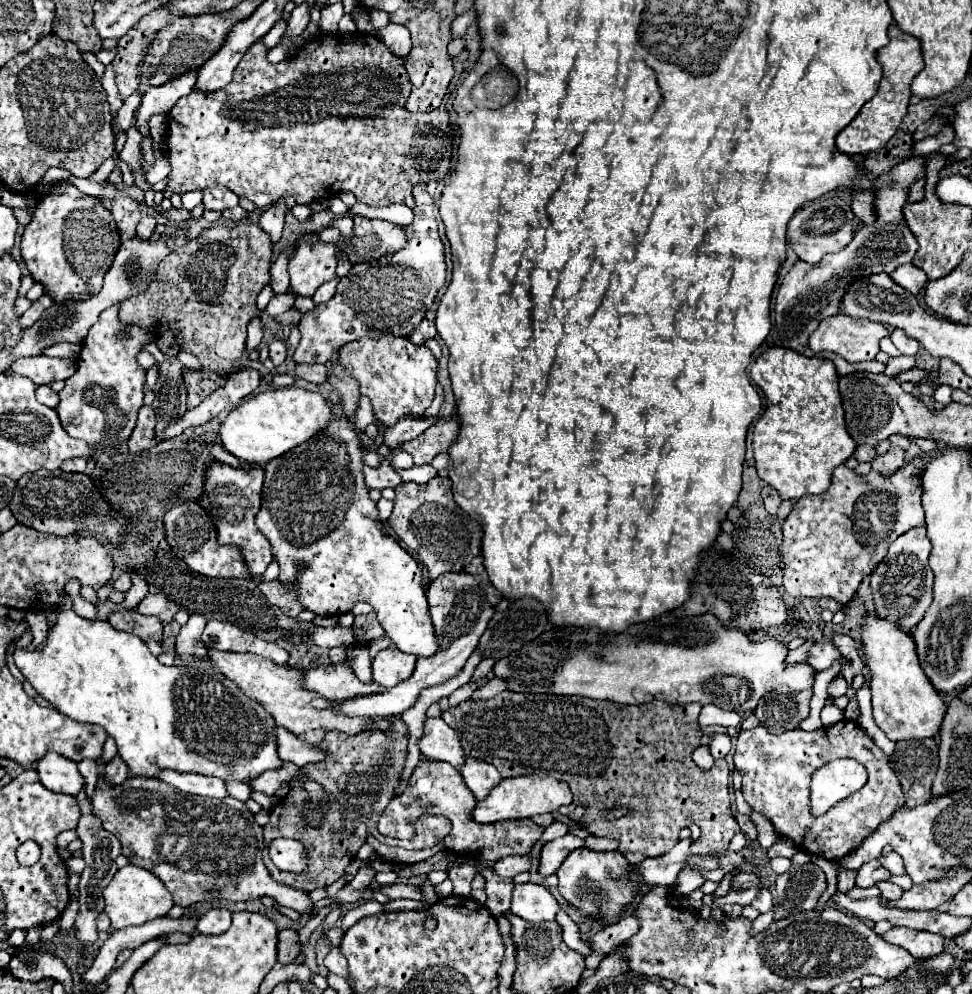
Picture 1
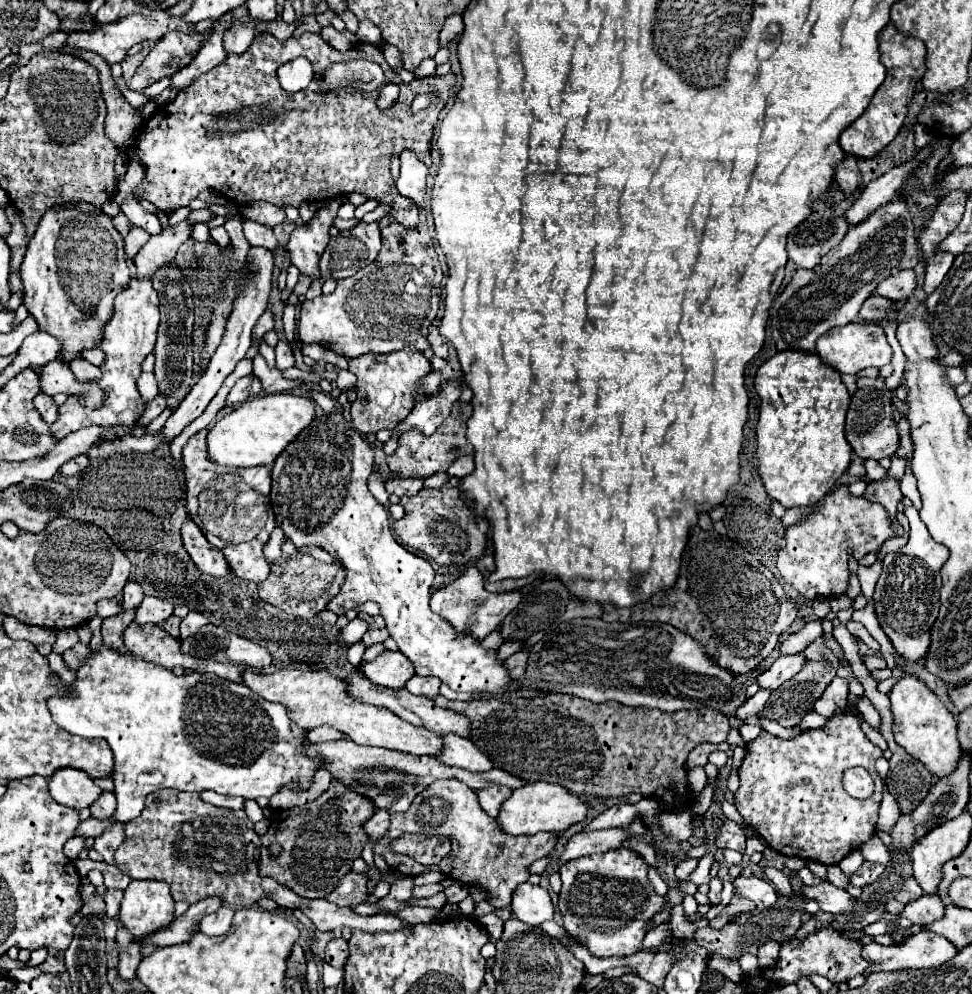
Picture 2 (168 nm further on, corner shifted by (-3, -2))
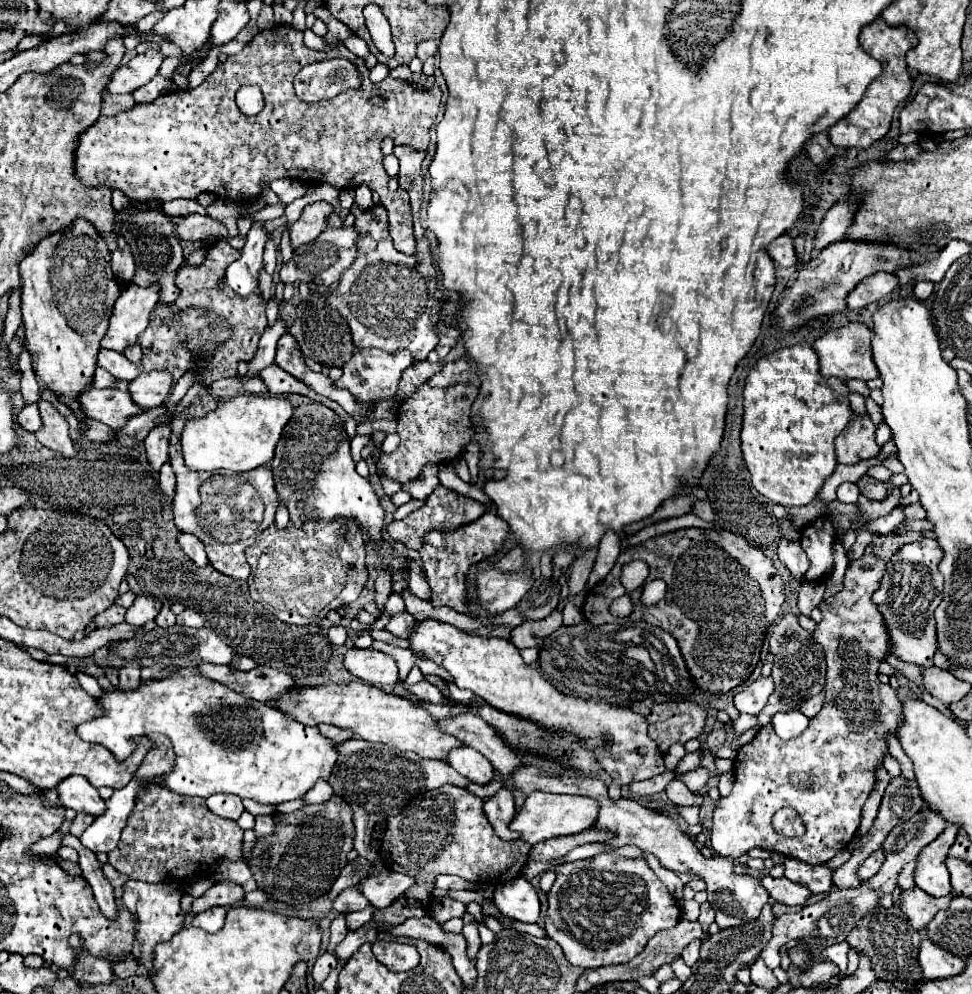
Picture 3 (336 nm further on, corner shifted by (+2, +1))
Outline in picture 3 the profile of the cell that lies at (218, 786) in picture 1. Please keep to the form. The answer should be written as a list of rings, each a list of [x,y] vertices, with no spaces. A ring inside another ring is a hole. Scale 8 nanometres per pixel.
[[[212,795],[208,797],[208,807],[210,811],[214,811],[218,817],[224,817],[224,819],[232,819],[232,821],[238,821],[238,817],[244,813],[244,805],[242,805],[242,799],[234,797],[234,795]]]

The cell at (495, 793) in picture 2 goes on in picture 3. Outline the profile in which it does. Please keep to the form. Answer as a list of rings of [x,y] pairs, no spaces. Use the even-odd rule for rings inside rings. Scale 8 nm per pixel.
[[[500,789],[494,797],[486,799],[484,811],[498,837],[502,837],[504,841],[514,841],[520,837],[510,831],[510,819],[514,819],[514,797],[508,789]]]

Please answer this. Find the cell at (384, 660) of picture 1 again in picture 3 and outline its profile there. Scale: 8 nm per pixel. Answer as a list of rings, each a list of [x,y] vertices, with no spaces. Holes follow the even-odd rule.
[[[348,649],[344,655],[344,667],[358,679],[372,685],[394,685],[398,683],[398,667],[390,655],[374,649]]]

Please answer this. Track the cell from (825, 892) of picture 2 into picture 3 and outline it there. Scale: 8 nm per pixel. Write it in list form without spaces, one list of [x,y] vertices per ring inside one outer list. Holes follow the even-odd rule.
[[[766,875],[766,877],[760,879],[760,883],[762,883],[762,887],[772,895],[774,901],[784,903],[784,905],[802,905],[802,903],[806,903],[806,899],[812,895],[806,887],[802,887],[802,885],[798,887],[798,883],[788,881],[788,879],[784,879],[784,877],[774,879],[774,877]]]

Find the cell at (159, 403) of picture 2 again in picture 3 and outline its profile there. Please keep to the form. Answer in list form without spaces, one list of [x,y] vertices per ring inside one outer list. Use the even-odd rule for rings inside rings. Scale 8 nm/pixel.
[[[150,371],[138,375],[134,381],[128,385],[130,395],[136,405],[142,409],[152,409],[164,405],[166,397],[170,395],[172,389],[172,375],[166,371]]]

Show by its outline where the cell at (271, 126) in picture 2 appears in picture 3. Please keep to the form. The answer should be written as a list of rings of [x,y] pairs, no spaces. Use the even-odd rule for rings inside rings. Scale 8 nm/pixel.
[[[274,25],[274,27],[270,27],[270,29],[264,29],[264,31],[260,31],[250,43],[246,43],[240,53],[228,55],[228,59],[226,59],[224,63],[218,63],[216,71],[214,71],[210,77],[206,77],[206,81],[204,81],[202,85],[198,85],[196,89],[190,89],[190,91],[172,91],[172,93],[160,95],[158,99],[154,99],[154,101],[150,101],[150,103],[136,103],[132,109],[128,109],[128,111],[124,111],[124,113],[118,113],[118,115],[114,115],[114,117],[104,117],[104,115],[102,115],[92,127],[88,127],[88,129],[78,137],[78,147],[76,147],[76,157],[74,157],[74,159],[76,159],[76,161],[74,161],[76,175],[78,175],[78,179],[82,179],[82,183],[84,183],[86,187],[102,187],[102,185],[104,185],[104,187],[110,187],[112,191],[114,191],[114,189],[122,191],[126,197],[130,197],[130,199],[134,199],[134,201],[146,201],[146,199],[156,197],[156,199],[160,199],[160,201],[164,201],[164,203],[166,203],[166,201],[174,201],[174,199],[196,199],[200,193],[214,193],[214,195],[218,195],[218,197],[226,197],[226,199],[234,199],[234,201],[236,201],[236,199],[244,201],[244,197],[260,197],[260,185],[262,185],[262,183],[268,185],[268,183],[272,183],[274,179],[288,179],[288,177],[290,177],[290,179],[300,179],[300,181],[304,181],[304,183],[324,183],[324,181],[326,181],[326,183],[330,183],[330,185],[334,185],[334,187],[338,187],[338,189],[348,189],[348,187],[356,187],[356,185],[360,185],[360,183],[368,183],[370,189],[380,195],[380,203],[382,203],[382,205],[386,207],[386,211],[388,211],[390,237],[392,237],[392,241],[394,241],[394,247],[396,247],[398,251],[406,253],[406,255],[414,255],[414,253],[416,253],[416,239],[414,239],[414,233],[412,233],[412,213],[410,213],[409,195],[403,189],[395,191],[400,193],[388,191],[388,173],[386,173],[384,167],[382,167],[384,155],[382,155],[382,151],[380,151],[380,143],[382,143],[384,137],[392,137],[394,143],[406,143],[406,145],[410,145],[413,149],[425,151],[430,142],[430,128],[432,124],[435,123],[436,114],[439,111],[442,91],[437,86],[428,90],[420,90],[412,87],[412,85],[408,85],[408,83],[404,83],[404,81],[400,81],[400,79],[392,79],[392,77],[386,77],[382,83],[372,85],[370,79],[368,79],[368,69],[364,67],[364,63],[362,63],[356,55],[344,51],[344,57],[350,59],[350,61],[354,61],[354,65],[360,69],[362,85],[360,85],[358,89],[352,89],[352,91],[346,91],[346,93],[336,95],[332,101],[318,101],[318,103],[300,101],[300,99],[294,95],[294,87],[292,87],[292,81],[294,81],[296,73],[298,73],[304,65],[314,63],[314,61],[320,59],[320,57],[336,57],[336,49],[346,49],[346,47],[344,47],[344,45],[336,45],[336,47],[332,47],[330,51],[314,51],[314,49],[308,49],[306,45],[302,45],[302,31],[296,31],[296,29],[292,29],[290,25]],[[252,83],[256,83],[256,85],[262,87],[264,103],[266,103],[266,105],[264,105],[262,113],[258,113],[258,115],[254,115],[254,117],[246,117],[244,113],[240,113],[240,109],[238,109],[238,105],[236,105],[236,101],[234,101],[234,93],[236,93],[242,85],[252,85]],[[374,95],[378,95],[378,97],[384,99],[384,103],[382,103],[380,107],[374,107],[374,105],[370,103],[370,97],[374,97]]]

